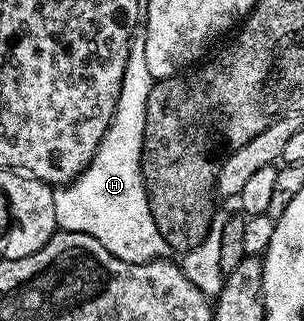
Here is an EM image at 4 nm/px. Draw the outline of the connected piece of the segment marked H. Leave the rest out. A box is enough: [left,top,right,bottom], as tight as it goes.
[53,37,172,263]

